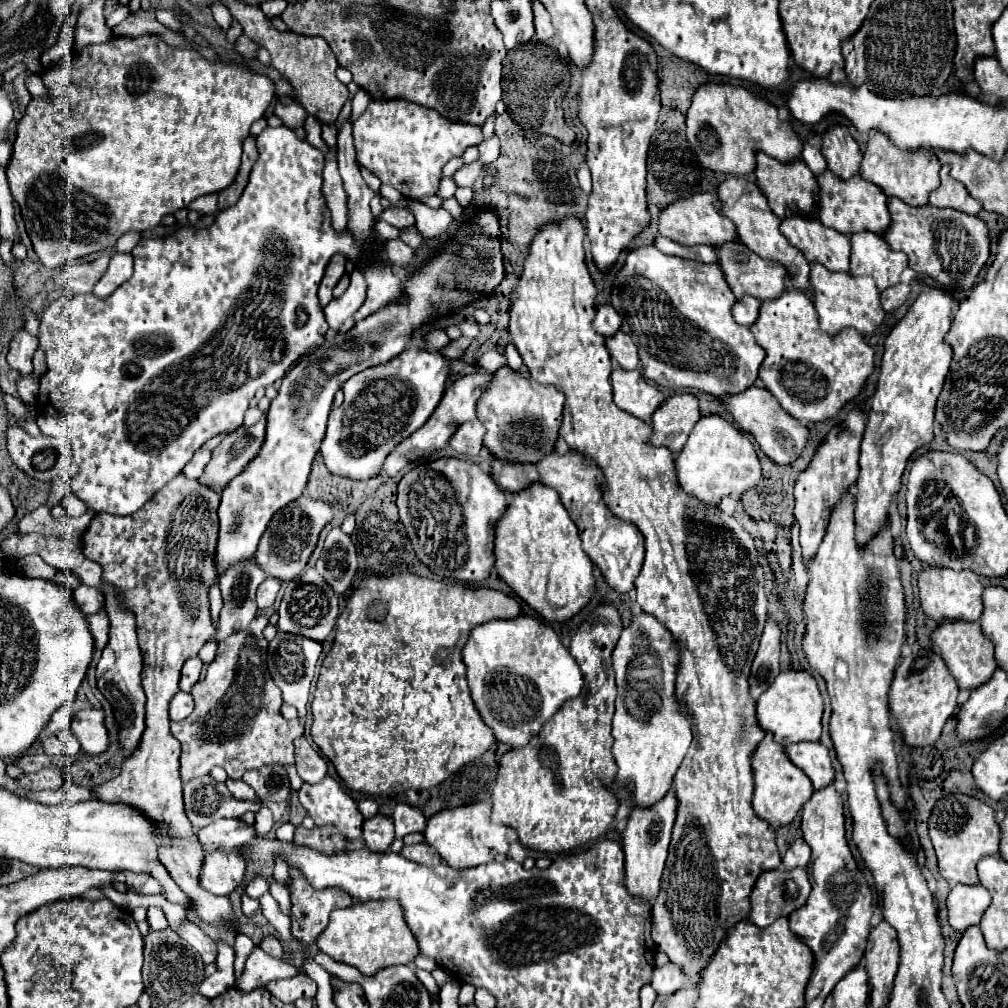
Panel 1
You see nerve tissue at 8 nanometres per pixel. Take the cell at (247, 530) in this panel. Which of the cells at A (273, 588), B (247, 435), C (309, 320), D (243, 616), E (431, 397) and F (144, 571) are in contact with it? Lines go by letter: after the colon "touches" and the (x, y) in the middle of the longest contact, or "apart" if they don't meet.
A: apart
B: touches (254, 457)
C: touches (299, 360)
D: touches (237, 562)
E: touches (370, 367)
F: touches (217, 535)

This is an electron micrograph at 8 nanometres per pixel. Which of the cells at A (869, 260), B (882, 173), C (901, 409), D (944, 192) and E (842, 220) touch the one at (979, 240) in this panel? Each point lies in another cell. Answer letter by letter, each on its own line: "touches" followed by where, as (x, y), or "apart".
A: touches (897, 250)
B: touches (906, 202)
C: touches (944, 287)
D: touches (952, 208)
E: touches (890, 217)

